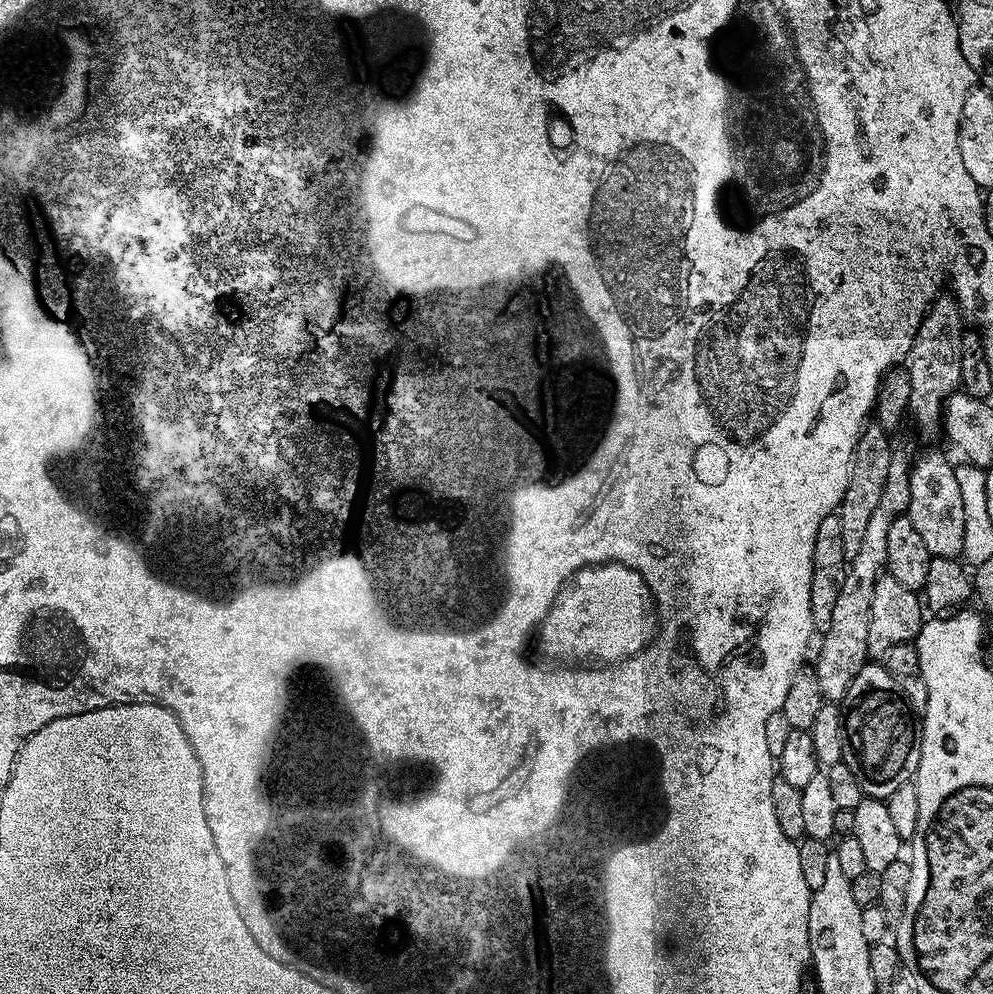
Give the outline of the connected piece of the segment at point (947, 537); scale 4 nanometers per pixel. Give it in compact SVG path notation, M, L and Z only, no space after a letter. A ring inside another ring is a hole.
M928 452L920 461L910 468L910 502L906 513L910 522L914 522L914 530L922 537L926 550L932 557L957 559L963 550L963 527L965 515L961 491L955 477L953 462L947 460L940 452Z

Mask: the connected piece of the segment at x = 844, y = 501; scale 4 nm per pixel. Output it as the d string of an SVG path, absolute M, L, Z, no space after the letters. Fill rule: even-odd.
M869 422L864 425L856 449L852 455L852 468L848 471L846 482L846 494L842 494L838 515L842 522L842 546L845 557L858 554L858 545L866 531L866 525L874 515L874 509L878 506L878 498L882 498L882 486L886 486L886 474L890 474L890 462L894 455L894 449L890 441L889 433L878 422Z

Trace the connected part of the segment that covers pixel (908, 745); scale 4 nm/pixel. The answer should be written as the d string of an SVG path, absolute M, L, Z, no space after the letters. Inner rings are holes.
M865 664L842 701L842 762L858 778L865 797L887 798L915 777L922 724L898 682L890 678L887 667L876 664Z

